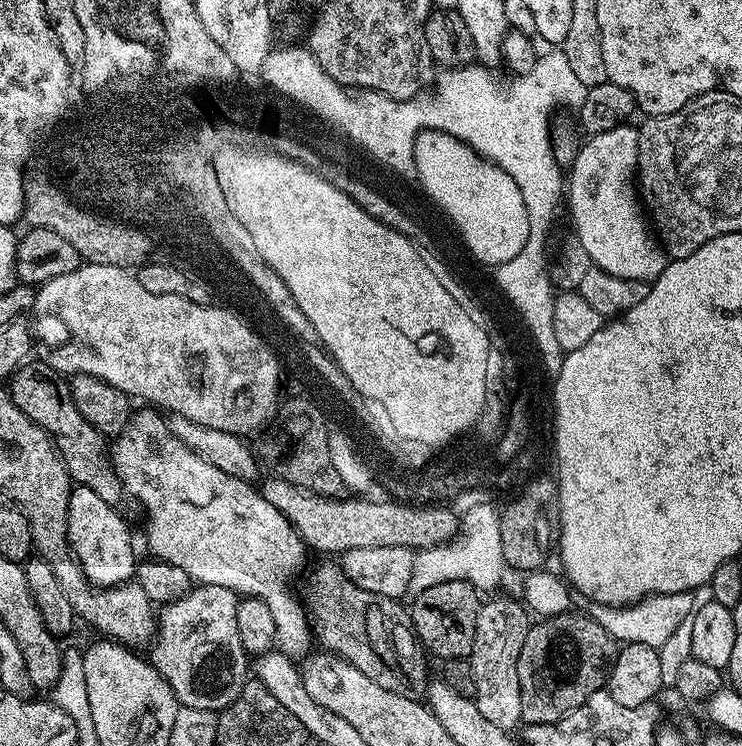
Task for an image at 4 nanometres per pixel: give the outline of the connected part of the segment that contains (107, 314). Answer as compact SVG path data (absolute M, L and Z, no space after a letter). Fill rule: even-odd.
M81 263L80 267L74 269L70 274L62 274L58 278L50 278L44 284L35 289L36 301L32 304L34 313L34 336L48 347L48 353L42 356L43 363L48 364L58 374L79 374L81 376L93 376L102 382L114 386L120 392L125 392L130 398L136 396L148 406L155 406L157 409L165 410L171 415L181 415L196 422L198 426L209 427L210 430L226 431L230 430L230 412L234 416L250 418L252 414L260 414L262 410L262 394L260 390L274 390L276 384L276 364L273 364L272 356L266 351L265 346L260 344L256 336L252 336L247 328L241 324L241 320L236 320L236 316L230 315L231 309L228 306L222 308L212 308L211 303L199 304L190 302L190 298L182 298L178 294L150 294L150 290L142 287L142 282L127 268L118 266L102 266L101 264ZM48 316L53 316L60 324L48 324Z

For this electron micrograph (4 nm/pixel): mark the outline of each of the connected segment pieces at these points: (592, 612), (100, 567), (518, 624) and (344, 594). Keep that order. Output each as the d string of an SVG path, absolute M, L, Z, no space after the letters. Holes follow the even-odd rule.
M692 592L645 596L630 605L594 603L587 600L584 595L575 593L572 602L577 609L598 622L619 643L650 646L657 650L671 637L686 615L695 611Z
M73 487L68 515L68 543L86 578L97 588L115 588L135 577L138 557L132 549L132 532L113 505L102 502L94 490Z
M492 600L481 603L476 637L472 647L474 670L474 697L478 711L494 726L512 730L521 723L522 694L518 686L518 654L530 627L530 616L525 605L516 600ZM529 618L529 620L528 620Z
M324 562L311 572L306 584L304 602L313 627L315 641L319 645L321 643L325 651L339 656L350 662L356 669L361 670L366 678L377 683L382 690L409 696L413 682L423 685L429 681L430 675L428 676L426 668L427 653L413 630L412 615L409 609L405 605L403 607L400 600L362 590L346 578L344 570L337 563Z

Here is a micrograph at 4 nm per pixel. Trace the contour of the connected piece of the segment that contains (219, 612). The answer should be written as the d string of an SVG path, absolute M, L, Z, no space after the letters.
M201 584L159 609L150 663L170 686L177 704L218 714L242 694L245 681L228 680L228 676L240 676L250 668L250 657L242 646L242 638L238 638L237 603L238 593L234 590Z

